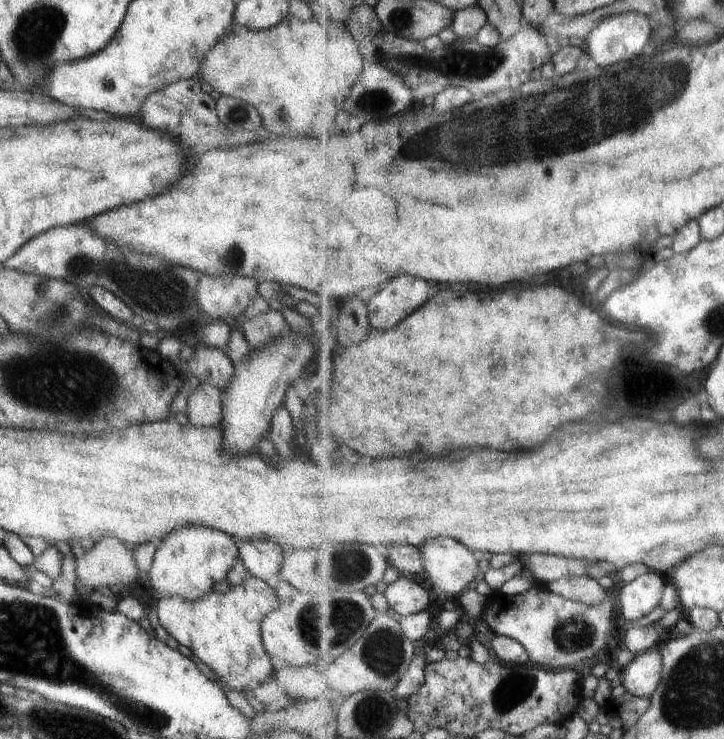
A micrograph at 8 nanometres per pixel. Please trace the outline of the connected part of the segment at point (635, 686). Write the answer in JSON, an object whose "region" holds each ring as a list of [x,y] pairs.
{"region":[[[659,647],[636,654],[635,659],[621,672],[627,691],[652,700],[664,678],[664,656]]]}

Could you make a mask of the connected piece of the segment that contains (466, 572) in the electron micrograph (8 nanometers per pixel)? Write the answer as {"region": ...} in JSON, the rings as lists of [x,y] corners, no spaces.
{"region":[[[431,538],[421,549],[429,586],[452,599],[466,592],[481,570],[471,548],[455,538]]]}

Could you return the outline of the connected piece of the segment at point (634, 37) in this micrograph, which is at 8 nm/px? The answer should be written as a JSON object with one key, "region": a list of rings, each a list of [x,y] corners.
{"region":[[[627,12],[620,16],[606,18],[585,42],[586,51],[600,67],[609,67],[618,63],[637,59],[643,54],[644,48],[650,44],[654,30],[649,16],[641,12]]]}

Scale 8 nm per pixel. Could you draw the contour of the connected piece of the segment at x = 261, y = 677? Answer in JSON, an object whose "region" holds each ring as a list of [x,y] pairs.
{"region":[[[250,575],[240,586],[232,586],[230,592],[219,594],[210,592],[196,602],[182,600],[182,598],[161,596],[156,599],[154,608],[162,627],[170,634],[183,650],[189,649],[193,658],[197,657],[206,664],[218,676],[222,684],[227,684],[236,692],[243,695],[246,700],[254,696],[254,690],[266,683],[270,683],[274,676],[274,667],[266,648],[262,644],[261,628],[262,620],[266,614],[274,612],[279,605],[276,591],[266,581],[254,578]]]}

